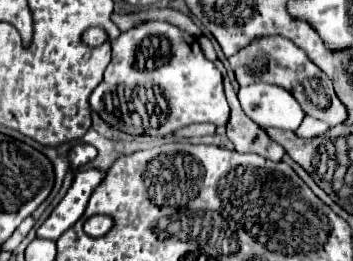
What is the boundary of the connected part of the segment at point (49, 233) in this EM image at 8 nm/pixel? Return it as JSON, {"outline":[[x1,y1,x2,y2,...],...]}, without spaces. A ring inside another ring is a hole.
{"outline":[[78,170,74,184,70,186,62,202,54,208,48,220,38,228,38,238,58,240,60,234,64,234,70,226,74,226,84,214,88,198,92,190,102,182,102,178,104,174,100,170,84,170,84,172]]}

